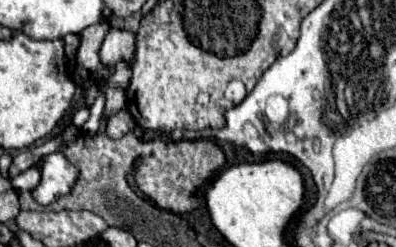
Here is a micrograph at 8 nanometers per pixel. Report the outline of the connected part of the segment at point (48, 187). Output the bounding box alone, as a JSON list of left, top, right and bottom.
[32,152,80,206]

